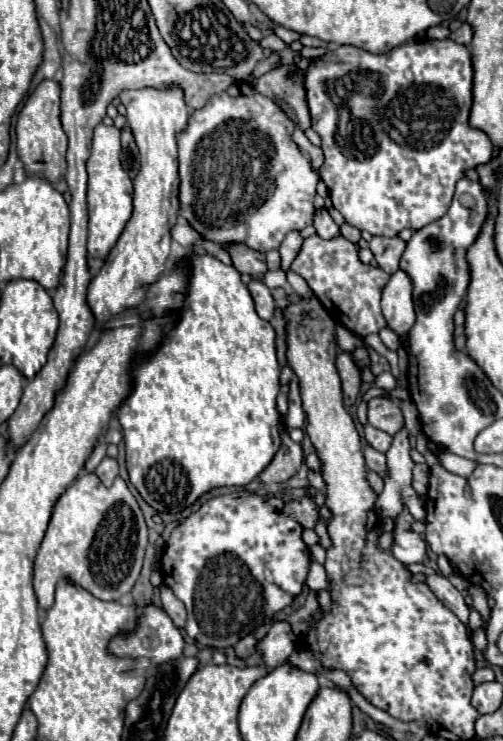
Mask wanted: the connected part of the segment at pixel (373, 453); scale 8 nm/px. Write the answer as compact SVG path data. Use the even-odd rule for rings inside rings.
M366 448L364 450L364 458L366 458L366 468L378 472L384 478L384 474L386 474L386 456L380 454L374 448Z

